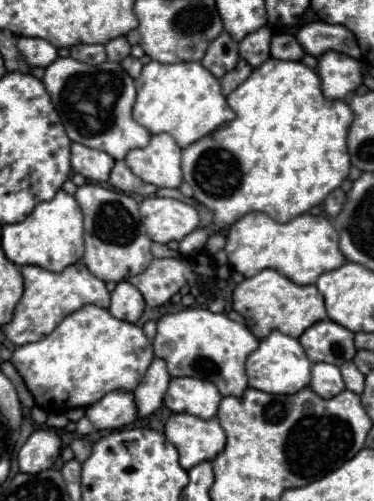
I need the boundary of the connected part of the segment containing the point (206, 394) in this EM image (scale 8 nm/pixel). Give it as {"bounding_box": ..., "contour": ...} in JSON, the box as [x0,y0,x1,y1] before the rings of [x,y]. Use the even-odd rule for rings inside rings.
{"bounding_box":[164,376,222,420],"contour":[[[190,376],[172,378],[164,396],[164,404],[172,412],[186,412],[204,420],[216,416],[220,400],[222,396],[212,382]]]}

